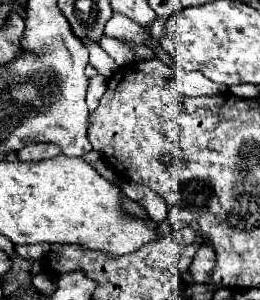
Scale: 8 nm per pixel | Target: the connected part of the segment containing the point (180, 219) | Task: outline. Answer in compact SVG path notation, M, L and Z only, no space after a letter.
M173 207L169 209L169 223L171 223L171 229L179 229L183 225L187 225L187 221L195 221L195 215L191 215L191 211L187 209L181 209L181 207Z

